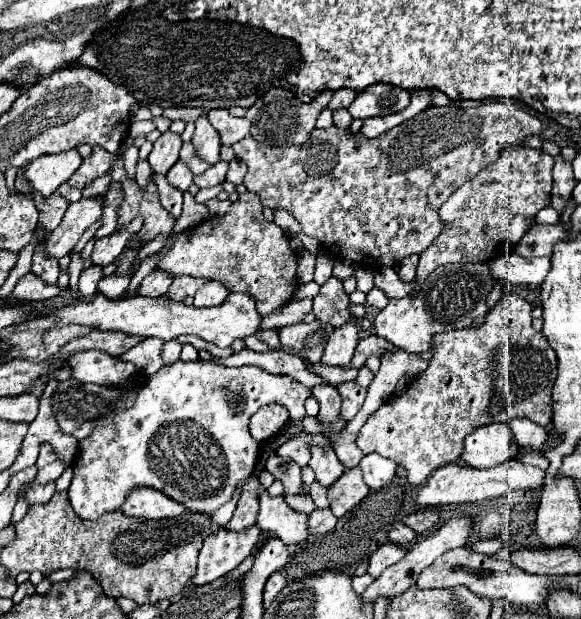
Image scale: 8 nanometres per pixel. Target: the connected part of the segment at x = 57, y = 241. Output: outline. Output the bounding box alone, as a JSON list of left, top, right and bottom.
[45,198,103,258]

